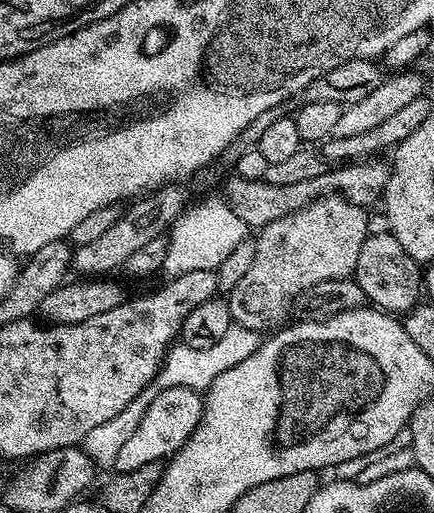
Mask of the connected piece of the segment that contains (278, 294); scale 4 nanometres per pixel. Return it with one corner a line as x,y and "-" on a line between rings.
334,193
322,195
303,209
260,228
255,235
257,244
251,270
227,295
234,324
258,333
272,332
290,318
289,306
313,285
350,278
359,261
359,249
363,249
363,241
371,234
365,215
366,208

